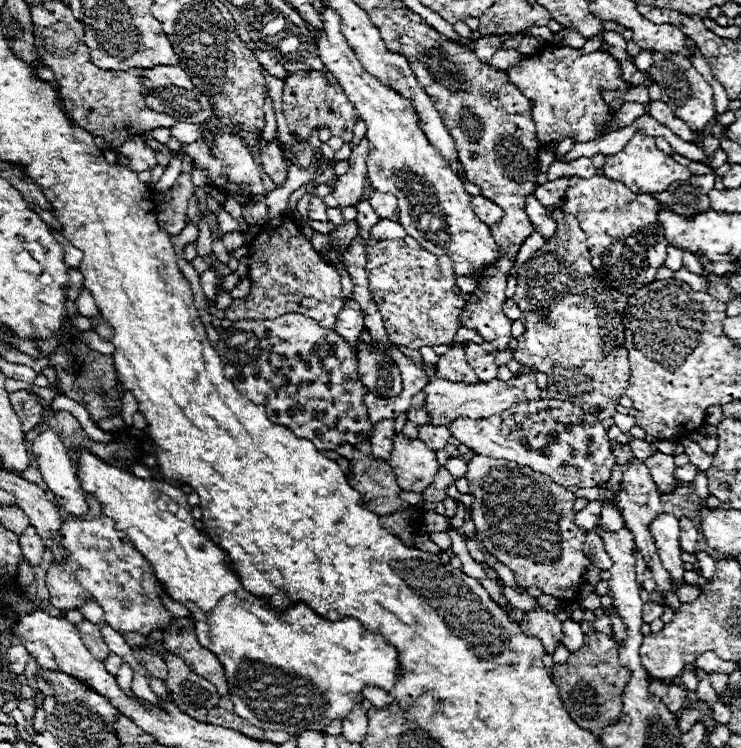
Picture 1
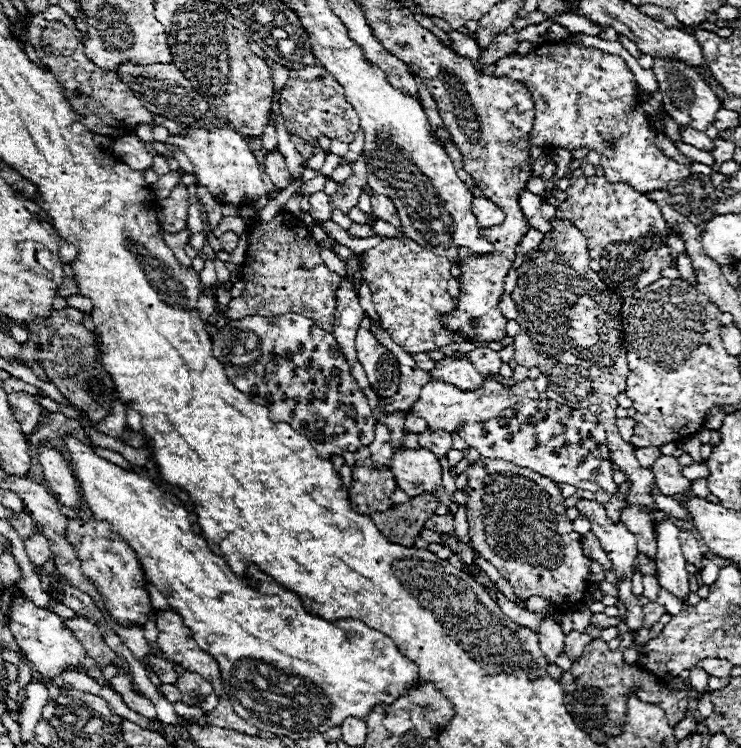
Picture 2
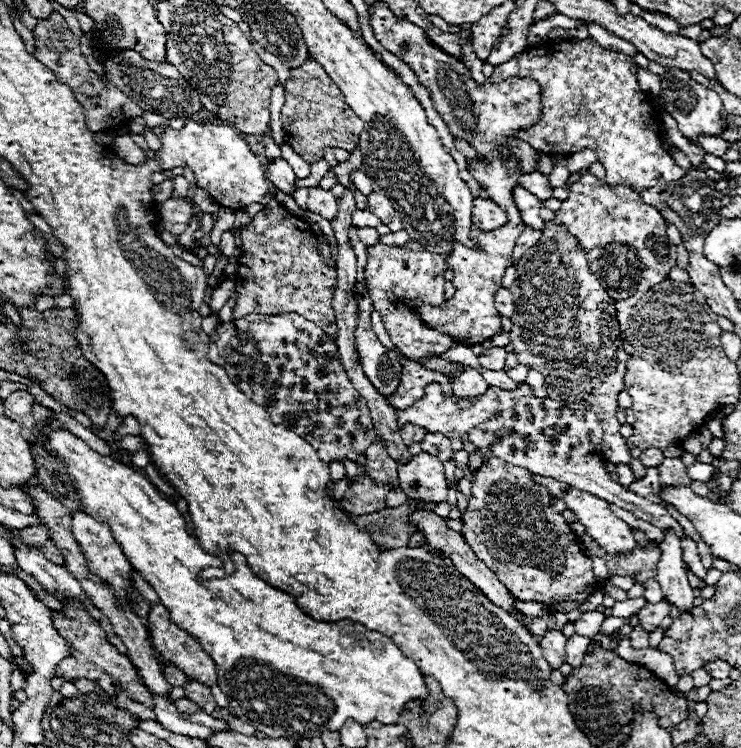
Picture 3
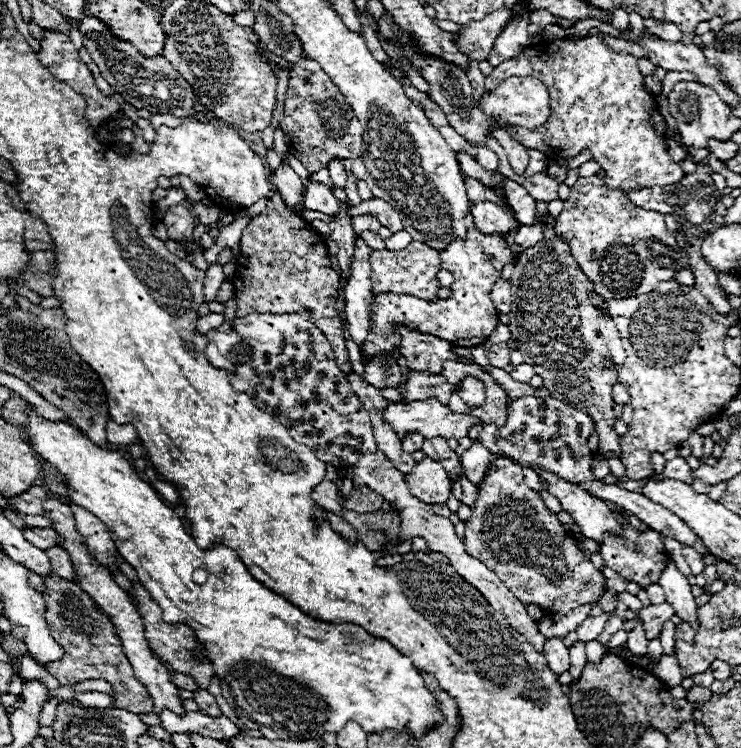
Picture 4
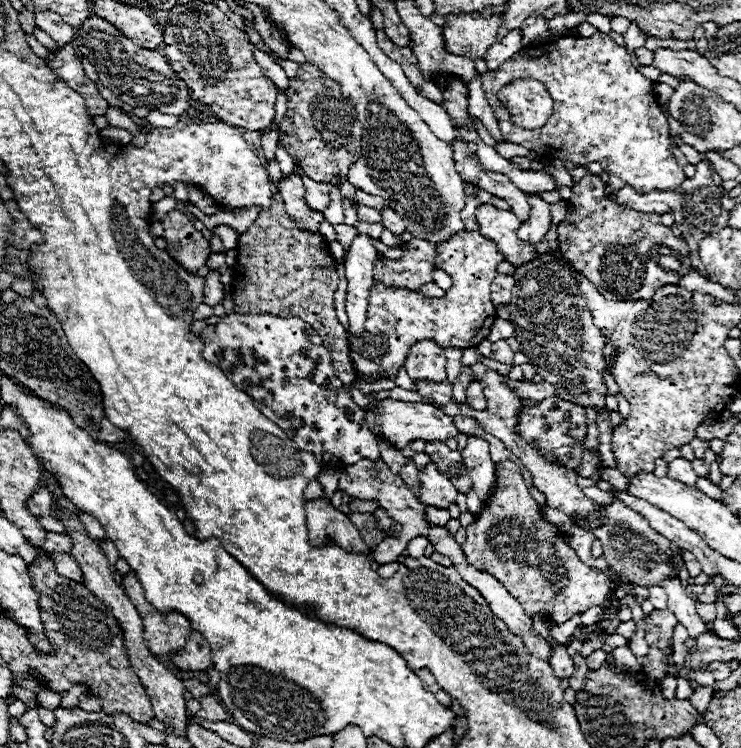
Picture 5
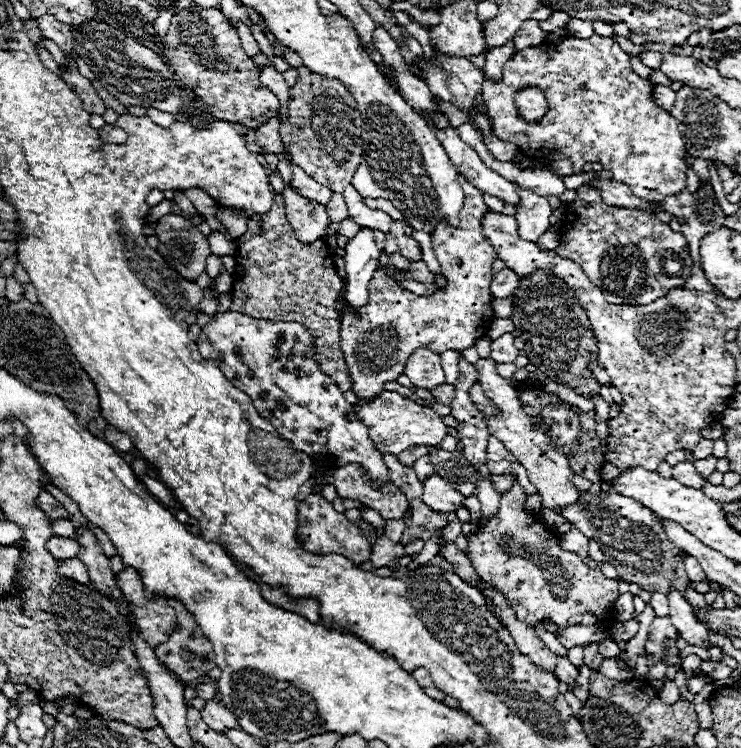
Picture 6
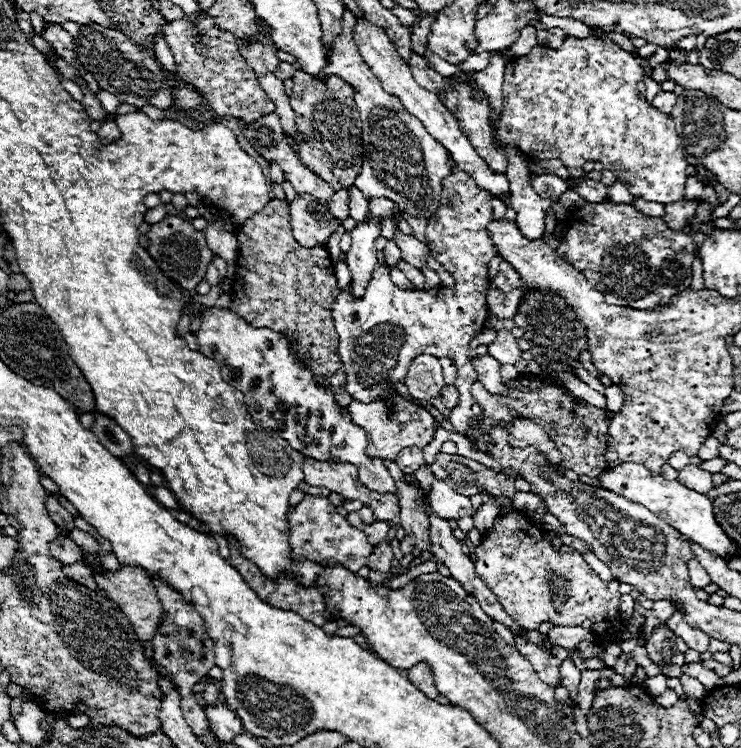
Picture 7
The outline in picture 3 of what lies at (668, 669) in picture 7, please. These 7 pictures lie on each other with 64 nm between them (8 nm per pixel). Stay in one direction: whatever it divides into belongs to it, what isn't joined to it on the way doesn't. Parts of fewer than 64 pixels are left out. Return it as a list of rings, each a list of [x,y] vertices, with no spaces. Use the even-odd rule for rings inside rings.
[[[666,600],[658,602],[658,604],[646,604],[638,610],[638,620],[640,620],[640,626],[646,630],[646,632],[654,632],[662,618],[666,618],[670,614],[670,604]]]

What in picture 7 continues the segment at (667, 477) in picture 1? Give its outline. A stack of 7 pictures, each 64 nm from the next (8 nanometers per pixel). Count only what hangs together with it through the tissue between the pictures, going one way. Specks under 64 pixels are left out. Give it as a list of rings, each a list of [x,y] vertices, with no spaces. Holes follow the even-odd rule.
[[[690,464],[686,466],[684,470],[678,472],[678,480],[684,484],[684,486],[690,486],[690,490],[698,490],[700,494],[708,494],[714,484],[712,484],[712,474]]]

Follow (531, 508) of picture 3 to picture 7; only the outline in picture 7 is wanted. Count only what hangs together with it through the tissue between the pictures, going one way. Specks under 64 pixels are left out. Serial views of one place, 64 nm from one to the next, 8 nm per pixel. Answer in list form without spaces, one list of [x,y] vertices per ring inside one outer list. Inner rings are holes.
[[[508,512],[496,518],[490,532],[482,538],[480,546],[476,546],[476,574],[498,596],[498,602],[504,606],[504,610],[526,630],[536,630],[540,622],[550,622],[554,626],[580,626],[584,620],[590,620],[590,630],[594,632],[598,642],[618,642],[616,636],[624,626],[624,620],[620,616],[620,582],[612,580],[604,584],[576,550],[570,554],[556,554],[542,530],[534,526],[528,518],[524,518],[520,512]]]

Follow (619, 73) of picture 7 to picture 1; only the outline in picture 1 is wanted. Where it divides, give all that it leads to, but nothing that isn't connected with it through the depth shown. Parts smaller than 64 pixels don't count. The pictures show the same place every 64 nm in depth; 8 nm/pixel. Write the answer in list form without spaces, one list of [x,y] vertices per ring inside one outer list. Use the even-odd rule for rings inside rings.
[[[544,46],[532,58],[520,60],[516,66],[506,68],[506,74],[510,82],[514,82],[524,96],[532,100],[536,134],[542,146],[560,144],[564,138],[572,138],[576,144],[590,142],[608,134],[604,126],[618,110],[612,110],[604,102],[602,90],[628,92],[632,88],[628,82],[624,82],[618,60],[608,52],[596,50],[584,54],[580,48],[568,46]],[[636,132],[630,142],[624,146],[624,150],[616,152],[616,154],[608,154],[604,158],[604,176],[610,180],[618,180],[622,184],[626,184],[630,190],[638,192],[638,194],[654,194],[654,192],[662,192],[668,188],[668,184],[676,182],[676,180],[686,180],[690,178],[690,170],[682,164],[678,164],[674,158],[670,158],[668,154],[664,154],[662,150],[658,150],[654,146],[654,138],[646,136],[644,132]]]

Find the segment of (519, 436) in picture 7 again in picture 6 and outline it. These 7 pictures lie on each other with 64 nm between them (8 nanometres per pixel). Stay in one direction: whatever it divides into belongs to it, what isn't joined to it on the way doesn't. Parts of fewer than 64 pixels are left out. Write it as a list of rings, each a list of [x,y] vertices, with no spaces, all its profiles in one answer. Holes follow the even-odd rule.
[[[480,358],[474,362],[478,370],[478,382],[482,384],[486,396],[500,408],[500,416],[488,416],[488,430],[492,436],[496,436],[528,470],[530,482],[538,488],[538,494],[542,496],[542,508],[562,508],[566,504],[572,504],[578,500],[578,492],[574,484],[570,482],[572,468],[562,452],[556,450],[556,446],[550,442],[550,438],[542,430],[534,430],[534,422],[530,416],[526,416],[518,404],[518,392],[510,384],[510,380],[504,380],[496,372],[496,362],[492,358]]]

